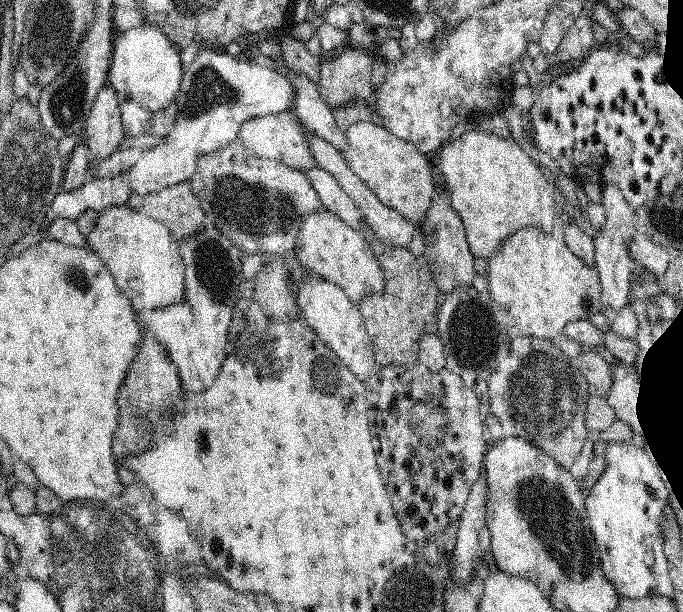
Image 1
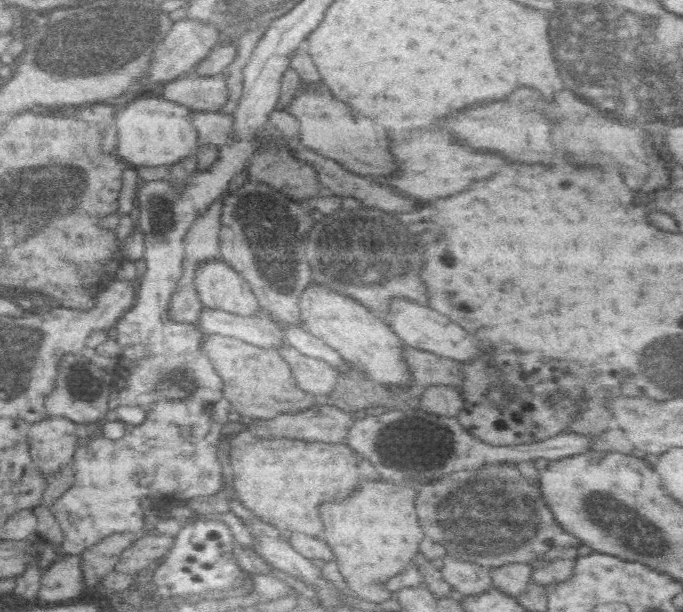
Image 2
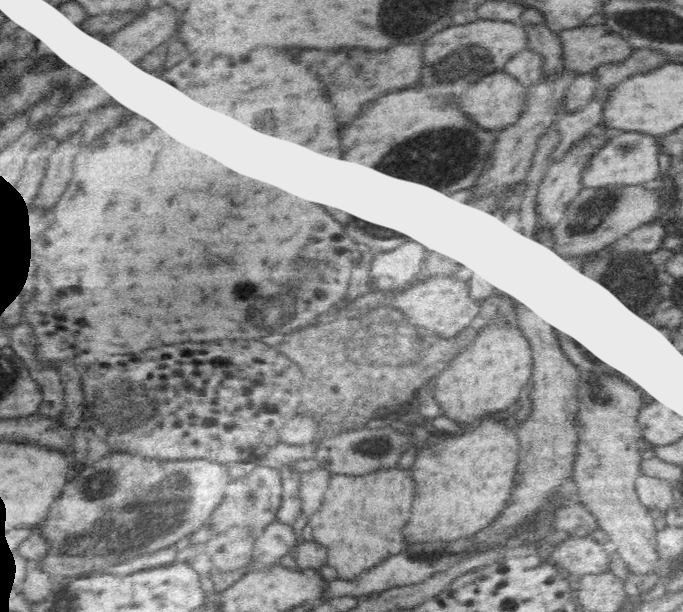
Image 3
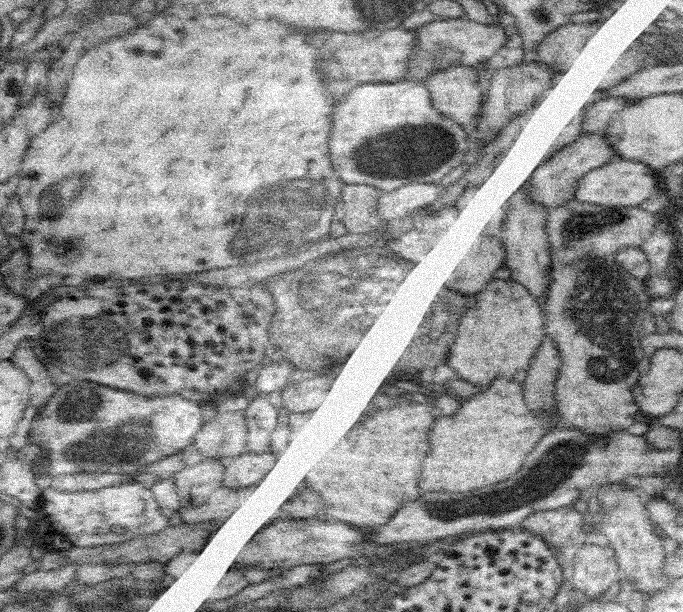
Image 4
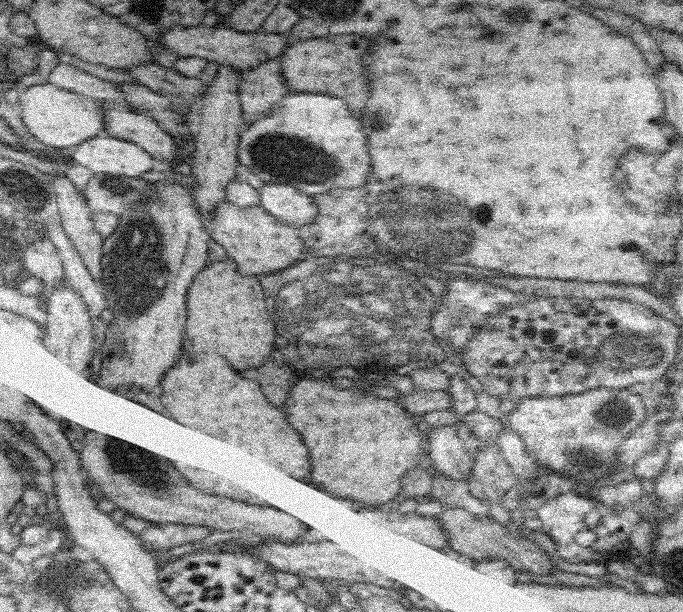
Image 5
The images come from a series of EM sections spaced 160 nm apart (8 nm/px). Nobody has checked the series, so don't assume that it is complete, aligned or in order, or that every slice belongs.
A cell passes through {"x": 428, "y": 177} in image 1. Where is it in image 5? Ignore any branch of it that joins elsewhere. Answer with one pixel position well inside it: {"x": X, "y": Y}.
{"x": 226, "y": 314}

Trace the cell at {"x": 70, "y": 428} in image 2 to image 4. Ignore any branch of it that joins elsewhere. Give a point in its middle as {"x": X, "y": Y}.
{"x": 658, "y": 393}

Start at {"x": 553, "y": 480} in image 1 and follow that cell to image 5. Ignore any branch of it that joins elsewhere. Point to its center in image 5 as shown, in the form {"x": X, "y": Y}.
{"x": 586, "y": 437}

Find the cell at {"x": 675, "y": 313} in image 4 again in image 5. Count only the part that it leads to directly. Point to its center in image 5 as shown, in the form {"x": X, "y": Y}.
{"x": 41, "y": 259}

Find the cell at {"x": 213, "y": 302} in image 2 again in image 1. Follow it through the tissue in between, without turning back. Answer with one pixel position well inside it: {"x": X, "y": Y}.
{"x": 283, "y": 135}

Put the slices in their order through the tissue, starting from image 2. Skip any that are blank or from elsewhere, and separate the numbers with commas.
2, 1, 3, 4, 5

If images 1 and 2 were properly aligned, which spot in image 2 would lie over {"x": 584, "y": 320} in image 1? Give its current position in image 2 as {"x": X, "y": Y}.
{"x": 409, "y": 556}

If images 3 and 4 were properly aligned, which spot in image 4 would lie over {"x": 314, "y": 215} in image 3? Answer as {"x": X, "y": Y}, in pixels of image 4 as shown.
{"x": 298, "y": 157}

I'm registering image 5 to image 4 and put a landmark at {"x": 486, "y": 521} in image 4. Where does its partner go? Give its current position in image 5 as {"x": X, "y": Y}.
{"x": 232, "y": 534}

